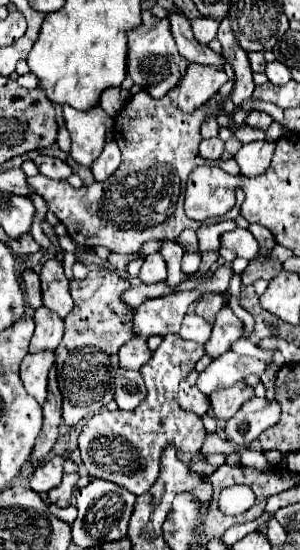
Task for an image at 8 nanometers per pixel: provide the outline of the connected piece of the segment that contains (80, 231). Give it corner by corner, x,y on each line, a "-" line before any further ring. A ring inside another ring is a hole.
171,89
163,99
153,99
147,91
139,91
125,103
125,107
115,117
113,135
123,153
123,161
109,179
101,183
83,185
81,189
73,189
67,181
45,179
43,175
29,177
27,183
29,187
33,187
33,191
37,191
47,201
47,207
67,227
67,235
81,247
91,249
97,245
105,245
113,253
125,255
125,253
137,253
139,247
149,239
173,239
175,241
183,229
187,227
197,229
201,225
199,221
189,219
183,211
185,183
187,183
189,173
197,165
207,163
207,159
203,159
197,151
201,143
199,127
209,115
217,117
219,111
223,111
223,105
225,105
225,97
217,93
209,103
205,103
205,107
201,107
201,111
181,113
177,107
177,89

